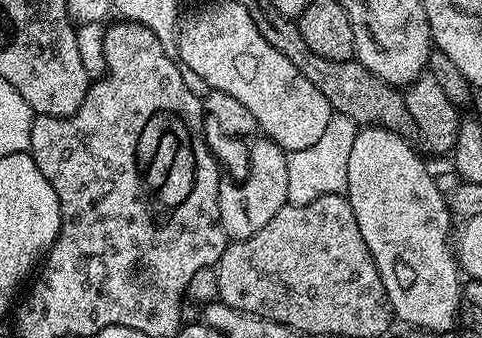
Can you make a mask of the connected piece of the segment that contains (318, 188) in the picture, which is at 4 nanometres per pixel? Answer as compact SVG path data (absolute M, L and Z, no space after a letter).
M333 113L330 124L326 124L326 132L310 148L294 150L288 154L286 164L288 205L301 206L318 200L320 196L331 194L347 195L346 164L350 164L350 148L354 148L356 122L342 114Z

